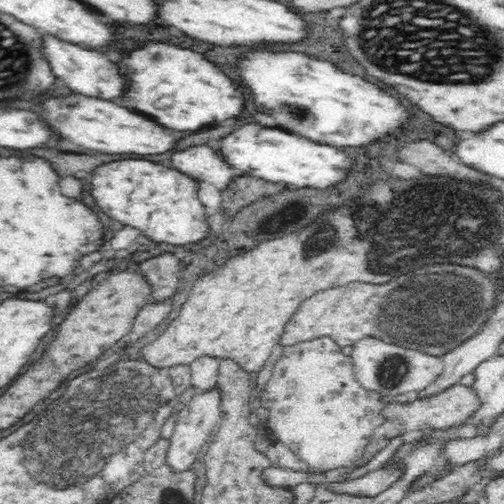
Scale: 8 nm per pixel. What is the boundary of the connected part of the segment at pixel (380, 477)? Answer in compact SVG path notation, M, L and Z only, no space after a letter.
M393 457L380 470L366 472L364 476L354 478L354 480L328 484L324 491L342 499L345 497L358 499L358 501L376 499L389 489L392 489L396 482L402 482L402 478L406 475L406 470L407 460L403 460L402 457Z

